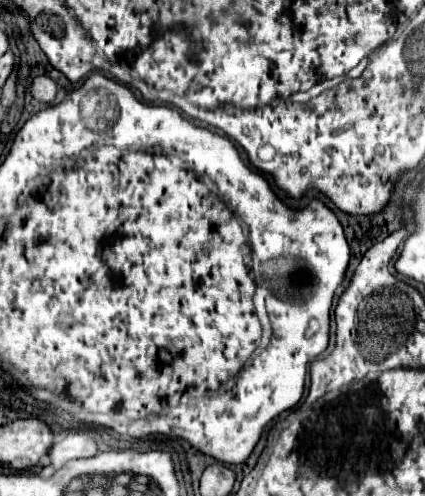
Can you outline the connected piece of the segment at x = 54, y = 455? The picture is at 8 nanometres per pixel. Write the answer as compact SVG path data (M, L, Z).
M70 433L54 441L54 445L48 451L48 459L54 469L60 469L64 463L72 459L92 457L96 453L98 453L98 447L90 433Z

